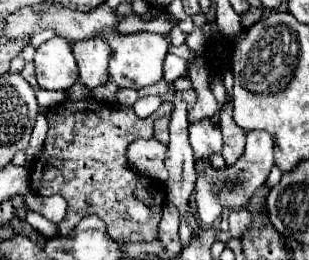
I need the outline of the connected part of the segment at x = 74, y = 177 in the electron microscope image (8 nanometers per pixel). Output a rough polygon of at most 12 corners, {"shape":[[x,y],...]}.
{"shape":[[95,98],[47,110],[31,190],[67,200],[71,234],[97,214],[117,242],[157,238],[165,186],[125,150],[153,138]]}

